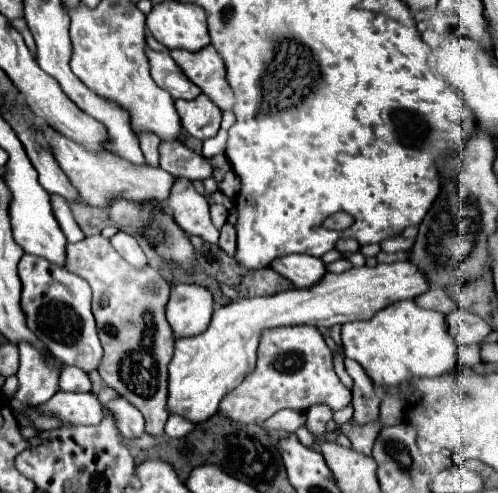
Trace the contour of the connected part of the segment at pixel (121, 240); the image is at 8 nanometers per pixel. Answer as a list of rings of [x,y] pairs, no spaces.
[[[119,230],[119,232],[111,238],[111,244],[113,244],[113,248],[115,248],[129,264],[133,264],[133,266],[137,266],[137,268],[141,268],[141,266],[147,264],[147,256],[145,256],[145,252],[143,252],[143,248],[141,248],[141,244],[139,244],[139,240],[137,240],[135,236],[131,236],[131,234]]]

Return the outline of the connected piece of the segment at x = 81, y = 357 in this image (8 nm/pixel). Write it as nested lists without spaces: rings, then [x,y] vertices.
[[[25,254],[17,264],[21,280],[21,308],[27,318],[27,328],[47,346],[47,350],[65,366],[79,366],[83,372],[99,368],[103,348],[97,336],[95,318],[91,312],[89,284],[71,274],[67,268],[55,266],[39,256]]]

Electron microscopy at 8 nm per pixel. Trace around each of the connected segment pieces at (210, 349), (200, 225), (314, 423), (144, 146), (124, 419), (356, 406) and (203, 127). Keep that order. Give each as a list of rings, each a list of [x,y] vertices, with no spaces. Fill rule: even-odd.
[[[393,262],[351,268],[341,274],[327,272],[309,288],[293,288],[273,296],[239,298],[213,312],[209,328],[195,336],[185,336],[175,342],[175,354],[169,364],[169,412],[175,412],[191,422],[211,418],[227,392],[237,388],[243,378],[255,368],[255,354],[261,332],[277,326],[309,324],[315,328],[331,328],[353,320],[367,320],[385,306],[415,298],[429,290],[423,272],[411,262]]]
[[[175,178],[167,206],[171,208],[175,222],[179,228],[183,228],[183,232],[199,236],[211,244],[219,240],[219,230],[209,218],[209,202],[205,196],[197,194],[191,180]]]
[[[317,404],[313,408],[307,410],[307,422],[305,422],[305,428],[317,438],[325,438],[327,436],[327,422],[333,418],[333,410],[329,406],[323,406],[323,404]]]
[[[143,132],[143,136],[139,136],[139,140],[141,140],[141,150],[147,158],[147,164],[159,166],[159,150],[157,150],[159,144],[161,144],[159,136],[151,136],[149,132]]]
[[[117,398],[109,402],[107,408],[115,414],[117,426],[125,438],[139,438],[145,432],[143,414],[135,406],[131,406],[125,398]]]
[[[345,358],[345,370],[353,378],[353,388],[351,388],[351,394],[353,394],[351,404],[353,404],[353,410],[355,410],[353,418],[359,424],[379,420],[379,402],[381,402],[381,398],[375,392],[375,386],[369,380],[369,376],[365,374],[365,370],[351,358]]]
[[[199,94],[195,100],[175,100],[177,114],[183,128],[199,140],[207,140],[219,132],[221,110],[211,102],[209,96]]]

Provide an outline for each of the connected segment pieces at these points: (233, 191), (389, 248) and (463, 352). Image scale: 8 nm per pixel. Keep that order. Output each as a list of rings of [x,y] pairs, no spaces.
[[[231,170],[223,176],[223,180],[221,180],[217,186],[219,186],[219,192],[223,192],[223,194],[229,196],[229,198],[231,198],[231,196],[237,196],[237,192],[239,192],[239,188],[241,188],[237,174],[231,172]]]
[[[397,236],[397,238],[381,242],[383,252],[407,252],[411,246],[413,246],[413,240],[407,240],[403,236]]]
[[[465,346],[465,348],[459,348],[459,368],[463,370],[471,370],[473,366],[477,366],[481,362],[481,356],[479,356],[479,346]]]

